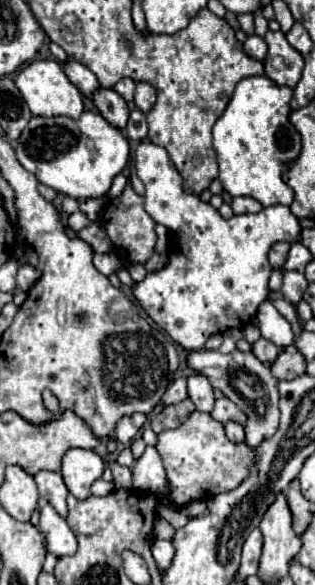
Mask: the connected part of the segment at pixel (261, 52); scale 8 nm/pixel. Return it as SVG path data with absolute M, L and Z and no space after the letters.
M250 36L250 38L246 38L246 42L244 42L244 52L250 56L250 58L256 58L256 60L264 60L266 58L266 42L264 42L264 38L260 38L260 36Z

